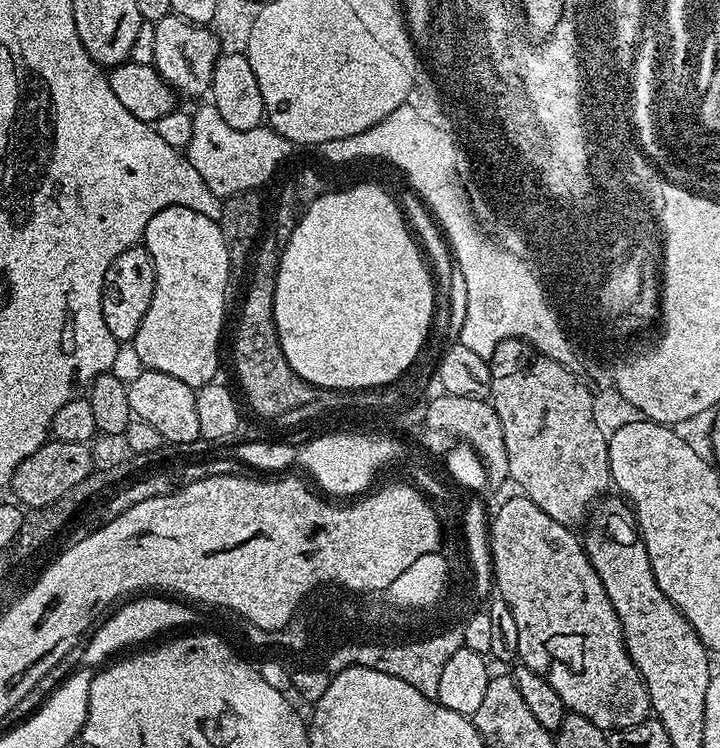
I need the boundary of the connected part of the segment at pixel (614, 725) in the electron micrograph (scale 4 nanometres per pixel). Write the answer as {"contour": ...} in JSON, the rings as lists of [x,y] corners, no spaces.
{"contour":[[[516,494],[513,500],[506,501],[497,510],[496,516],[494,512],[490,520],[494,588],[498,596],[505,600],[511,613],[514,614],[515,625],[518,626],[517,657],[519,663],[525,668],[534,670],[534,674],[542,674],[542,678],[546,678],[546,682],[550,682],[550,686],[554,686],[554,691],[558,693],[558,698],[562,698],[562,702],[568,712],[582,714],[582,718],[590,718],[590,722],[594,722],[594,726],[605,730],[629,728],[638,722],[649,719],[650,705],[648,703],[648,691],[644,685],[644,679],[640,677],[640,671],[634,666],[634,662],[626,650],[626,646],[624,645],[624,631],[618,622],[618,614],[606,594],[606,586],[602,586],[602,578],[598,578],[598,574],[594,570],[590,558],[584,552],[583,543],[581,543],[576,535],[577,533],[575,531],[565,528],[563,524],[554,522],[554,518],[550,518],[550,514],[538,510],[538,506],[534,506],[534,502],[530,502],[527,496]]]}

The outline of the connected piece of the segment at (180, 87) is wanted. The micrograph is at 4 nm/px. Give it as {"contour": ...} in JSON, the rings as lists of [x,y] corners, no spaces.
{"contour":[[[175,14],[163,16],[155,21],[155,26],[152,67],[157,74],[168,81],[181,97],[200,96],[203,92],[205,95],[212,87],[215,64],[222,55],[222,45],[215,31],[203,24],[191,24]]]}

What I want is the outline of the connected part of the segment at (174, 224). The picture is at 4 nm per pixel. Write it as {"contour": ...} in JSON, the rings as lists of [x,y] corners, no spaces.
{"contour":[[[175,204],[154,214],[142,237],[143,247],[147,248],[150,258],[154,258],[156,285],[154,298],[150,298],[150,310],[146,310],[142,326],[138,326],[134,341],[136,356],[145,369],[170,374],[170,378],[178,378],[178,382],[186,382],[186,386],[195,389],[213,383],[217,379],[216,371],[222,368],[222,361],[216,357],[216,328],[220,328],[228,260],[224,260],[224,240],[220,240],[215,224],[216,221],[206,218],[206,214]]]}

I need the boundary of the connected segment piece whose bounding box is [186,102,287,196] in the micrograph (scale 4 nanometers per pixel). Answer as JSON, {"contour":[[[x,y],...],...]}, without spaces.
{"contour":[[[206,102],[197,112],[191,113],[192,129],[186,158],[206,186],[216,195],[229,195],[231,188],[247,188],[257,184],[269,175],[281,157],[287,152],[287,145],[271,134],[240,133],[222,118],[212,102]]]}

